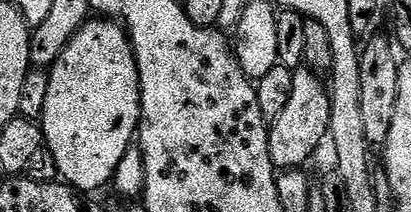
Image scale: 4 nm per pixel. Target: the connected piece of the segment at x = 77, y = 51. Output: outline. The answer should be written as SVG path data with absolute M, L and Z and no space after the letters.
M94 18L83 24L82 29L68 42L68 46L60 54L60 58L54 63L53 68L48 72L50 81L48 82L48 98L44 102L44 110L42 111L42 119L40 127L42 130L42 139L44 141L45 151L50 152L50 156L54 159L54 164L58 167L58 172L63 181L69 184L71 188L82 194L94 194L97 188L102 188L111 183L116 174L116 170L120 166L120 162L124 158L124 154L135 143L138 135L138 126L142 118L142 87L138 81L138 63L134 57L134 48L130 44L130 38L126 34L125 28L121 24L109 18Z

